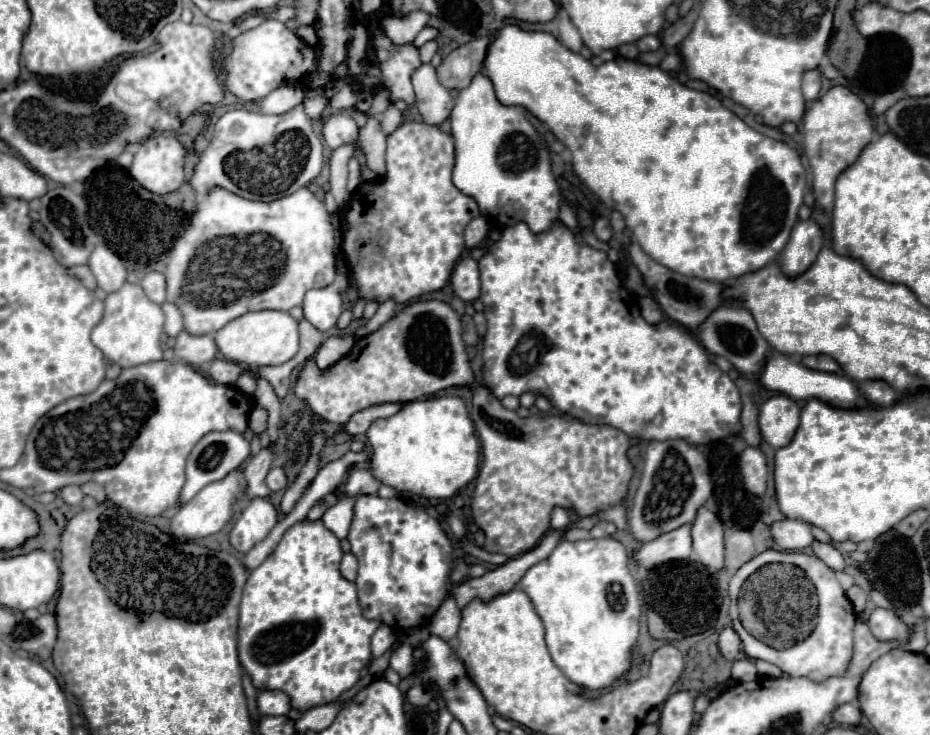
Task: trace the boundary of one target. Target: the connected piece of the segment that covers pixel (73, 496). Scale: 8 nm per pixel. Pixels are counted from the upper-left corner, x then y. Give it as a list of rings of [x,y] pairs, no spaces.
[[[66,486],[66,488],[60,492],[60,498],[62,498],[66,504],[76,506],[76,504],[80,504],[80,502],[82,502],[84,494],[82,494],[80,486]]]

